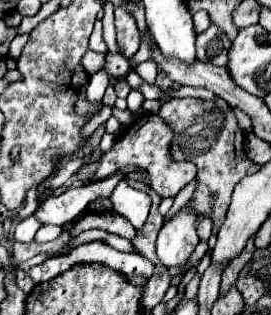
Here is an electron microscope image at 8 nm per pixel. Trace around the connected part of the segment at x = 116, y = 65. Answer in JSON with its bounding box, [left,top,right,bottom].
[105,53,131,77]

